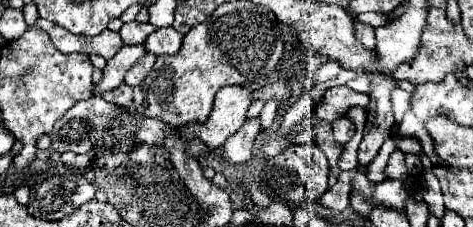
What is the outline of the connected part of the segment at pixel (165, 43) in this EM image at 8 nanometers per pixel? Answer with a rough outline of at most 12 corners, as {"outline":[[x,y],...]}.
{"outline":[[173,26],[159,28],[145,40],[151,54],[175,54],[183,34]]}

